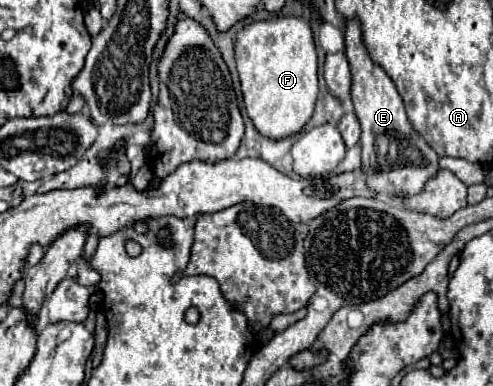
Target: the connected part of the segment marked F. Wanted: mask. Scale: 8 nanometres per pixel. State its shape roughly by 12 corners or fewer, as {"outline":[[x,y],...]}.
{"outline":[[284,16],[246,24],[236,68],[264,138],[312,118],[312,28]]}

